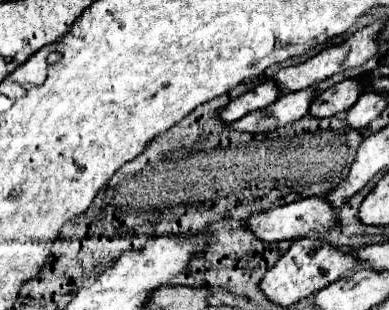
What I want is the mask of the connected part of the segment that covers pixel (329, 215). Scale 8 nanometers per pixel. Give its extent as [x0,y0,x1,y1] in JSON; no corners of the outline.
[243,196,337,242]

